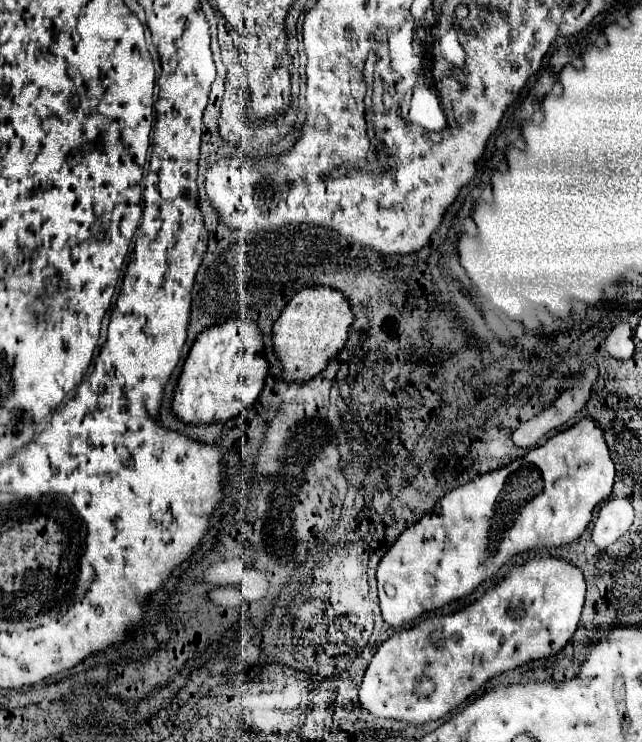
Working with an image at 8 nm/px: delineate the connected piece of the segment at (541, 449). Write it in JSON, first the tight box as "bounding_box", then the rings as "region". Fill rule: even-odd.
{"bounding_box":[377,417,615,627],"region":[[[585,417],[571,429],[557,433],[547,443],[535,447],[507,467],[479,475],[469,483],[449,491],[437,503],[435,511],[423,515],[419,523],[399,535],[377,567],[379,603],[385,623],[399,627],[425,611],[443,607],[445,603],[469,595],[485,579],[493,577],[513,555],[535,547],[559,547],[571,543],[589,525],[595,505],[611,495],[613,477],[615,465],[603,439],[603,429],[593,419]],[[385,583],[395,587],[393,597],[387,597],[383,589]]]}

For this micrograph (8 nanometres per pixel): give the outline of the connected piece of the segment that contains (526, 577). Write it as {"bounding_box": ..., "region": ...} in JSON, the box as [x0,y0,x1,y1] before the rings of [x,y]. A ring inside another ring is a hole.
{"bounding_box":[359,557,585,725],"region":[[[541,557],[513,567],[495,587],[487,589],[475,603],[447,615],[423,619],[421,623],[391,635],[373,655],[359,691],[359,701],[377,717],[401,719],[413,725],[437,721],[455,711],[469,695],[479,691],[487,679],[511,671],[527,661],[543,659],[571,639],[577,629],[585,599],[585,579],[579,567],[565,559]]]}

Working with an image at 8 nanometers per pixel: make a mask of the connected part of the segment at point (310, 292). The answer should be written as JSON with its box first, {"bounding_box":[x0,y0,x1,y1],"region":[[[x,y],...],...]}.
{"bounding_box":[273,285,353,381],"region":[[[329,285],[307,287],[299,291],[283,309],[281,317],[273,325],[273,341],[275,353],[283,363],[283,381],[309,381],[317,373],[321,373],[329,359],[335,357],[339,349],[343,349],[349,327],[353,325],[353,309],[347,297],[337,289],[329,289]]]}

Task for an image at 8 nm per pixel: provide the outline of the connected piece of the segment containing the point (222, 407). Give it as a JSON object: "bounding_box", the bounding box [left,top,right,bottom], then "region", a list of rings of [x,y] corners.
{"bounding_box":[173,319,269,423],"region":[[[227,319],[203,329],[183,365],[175,387],[173,411],[185,423],[227,421],[253,405],[265,387],[269,361],[265,357],[263,333],[255,321]]]}

